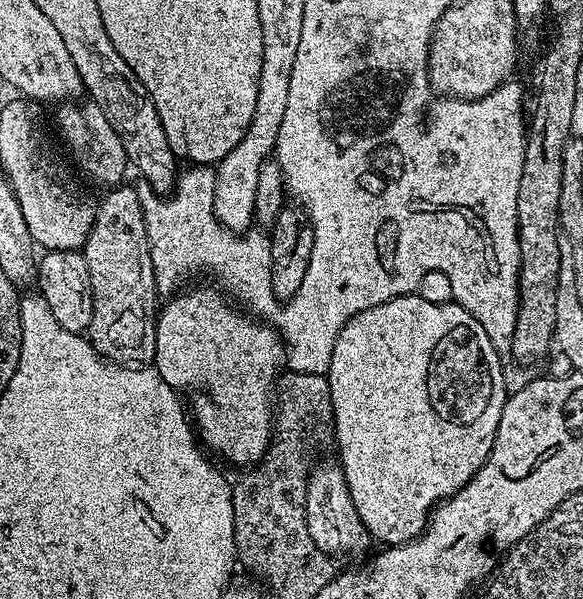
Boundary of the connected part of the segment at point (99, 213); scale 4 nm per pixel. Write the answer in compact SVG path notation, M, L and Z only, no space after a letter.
M119 184L107 189L106 194L94 206L94 223L86 237L86 243L80 248L82 259L88 268L88 280L92 292L92 312L88 331L89 345L96 354L102 355L108 362L115 362L119 368L132 366L145 367L154 361L154 324L156 305L154 306L154 255L152 253L152 234L146 224L142 211L142 198L132 187Z

